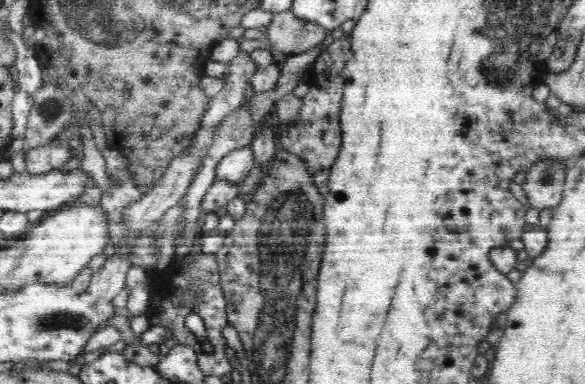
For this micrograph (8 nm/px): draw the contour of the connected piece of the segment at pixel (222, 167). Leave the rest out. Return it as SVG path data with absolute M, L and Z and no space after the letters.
M239 148L219 161L219 166L216 167L216 179L240 184L249 176L253 166L256 166L256 163L252 150L250 148Z

